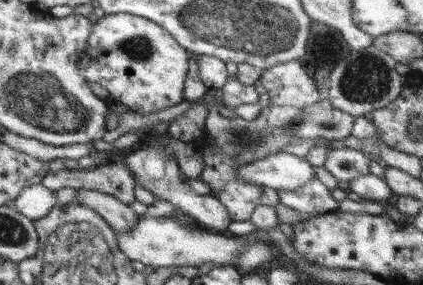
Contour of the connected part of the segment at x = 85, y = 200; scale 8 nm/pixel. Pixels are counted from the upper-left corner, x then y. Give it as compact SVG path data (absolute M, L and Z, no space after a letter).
M79 188L76 202L101 213L118 235L128 233L142 219L141 216L137 216L129 204L125 204L114 195L101 190Z

